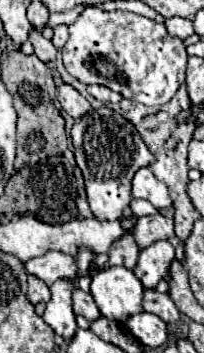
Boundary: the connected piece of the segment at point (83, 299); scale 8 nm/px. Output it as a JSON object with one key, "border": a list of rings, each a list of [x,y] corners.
{"border":[[[75,289],[75,293],[73,293],[73,311],[75,311],[75,315],[83,315],[91,323],[101,317],[93,297],[81,289]]]}

